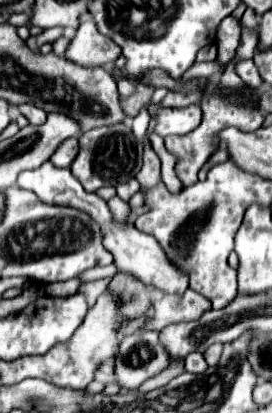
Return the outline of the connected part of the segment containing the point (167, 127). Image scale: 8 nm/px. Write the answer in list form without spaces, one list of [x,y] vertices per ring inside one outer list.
[[[150,105],[148,113],[156,117],[154,133],[160,137],[168,135],[186,135],[192,129],[196,129],[202,121],[202,109],[198,105],[190,105],[184,109],[170,109],[160,105]]]

